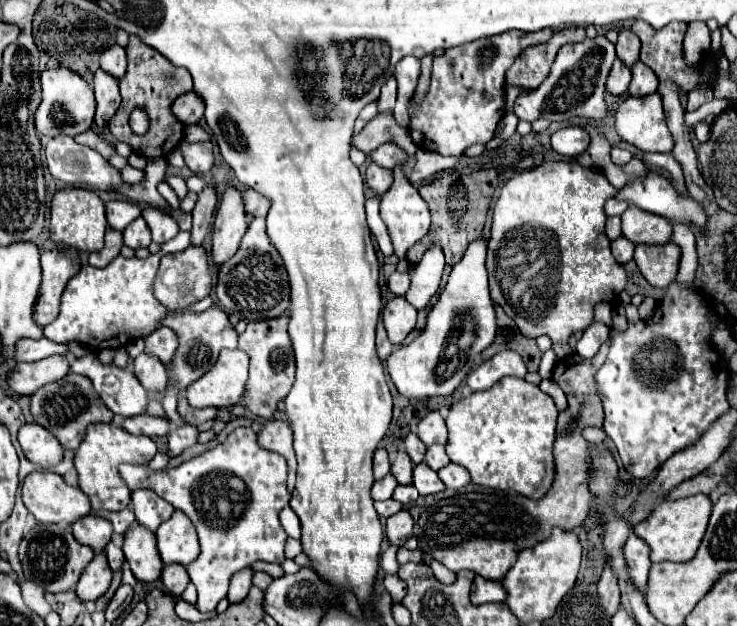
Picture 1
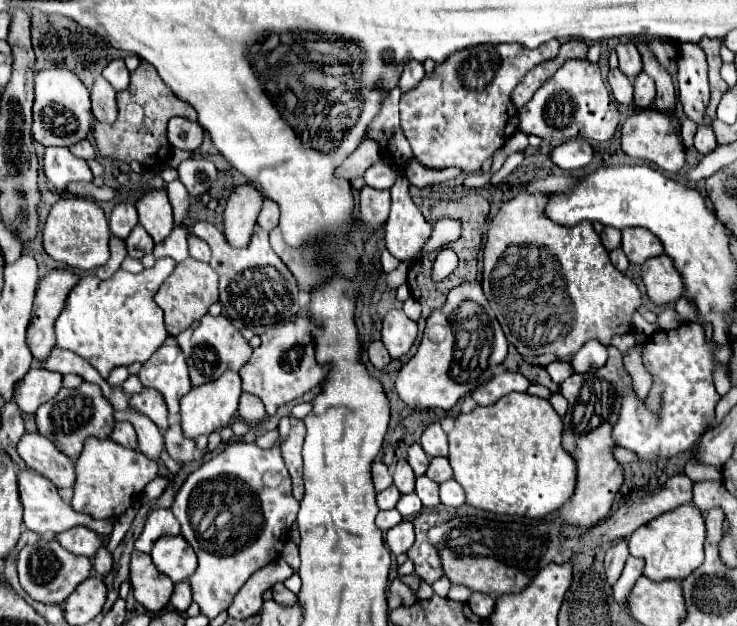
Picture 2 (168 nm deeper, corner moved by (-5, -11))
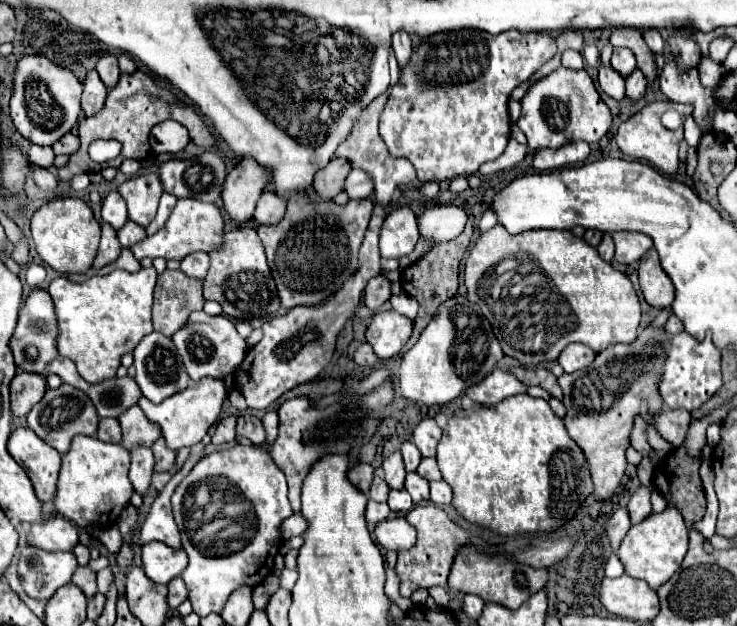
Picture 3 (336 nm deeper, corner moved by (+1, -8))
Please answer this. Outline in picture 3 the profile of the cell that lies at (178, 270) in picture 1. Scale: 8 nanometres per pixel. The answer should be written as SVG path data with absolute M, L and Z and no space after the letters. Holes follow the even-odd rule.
M165 270L157 278L153 300L153 328L165 336L173 336L187 324L191 312L201 310L203 280L191 280L181 270Z

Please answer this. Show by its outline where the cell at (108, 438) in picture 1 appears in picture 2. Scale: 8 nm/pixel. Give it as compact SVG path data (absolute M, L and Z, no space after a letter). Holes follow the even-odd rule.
M87 437L75 463L75 487L71 507L93 519L119 519L143 493L143 487L157 477L157 463L135 449L127 449L111 439Z

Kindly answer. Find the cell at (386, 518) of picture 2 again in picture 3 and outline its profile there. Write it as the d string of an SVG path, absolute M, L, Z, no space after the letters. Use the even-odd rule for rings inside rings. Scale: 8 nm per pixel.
M369 500L369 504L367 504L367 522L369 524L379 524L379 522L383 522L383 520L387 520L387 516L391 514L391 510L389 510L389 506L387 504L379 504L379 502L373 502L373 500Z

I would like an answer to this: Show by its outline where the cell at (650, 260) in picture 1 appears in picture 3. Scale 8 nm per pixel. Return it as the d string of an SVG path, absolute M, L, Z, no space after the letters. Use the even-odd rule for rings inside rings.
M651 248L643 258L641 258L641 292L643 298L647 300L647 304L651 304L653 308L669 308L673 302L673 294L675 288L669 280L669 276L665 276L665 270L659 264L659 256L657 250Z

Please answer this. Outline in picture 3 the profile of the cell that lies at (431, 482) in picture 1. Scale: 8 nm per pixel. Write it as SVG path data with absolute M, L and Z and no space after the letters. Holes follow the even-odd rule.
M417 472L407 474L405 490L411 494L415 504L425 504L429 500L429 482L425 478L421 478Z

